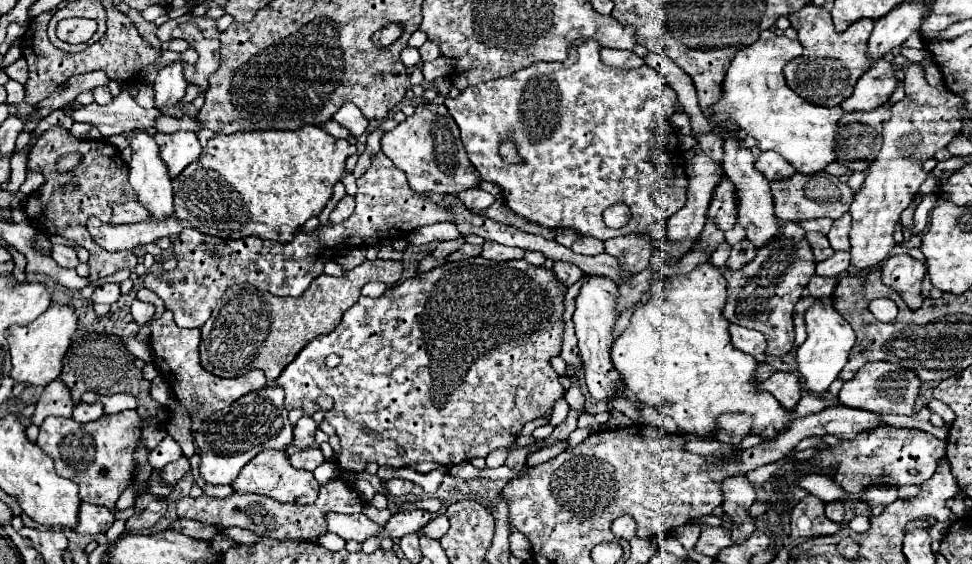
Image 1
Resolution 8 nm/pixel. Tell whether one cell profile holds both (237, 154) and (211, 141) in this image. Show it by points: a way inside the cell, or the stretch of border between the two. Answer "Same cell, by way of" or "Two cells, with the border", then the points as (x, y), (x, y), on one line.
Same cell, by way of (227, 142)

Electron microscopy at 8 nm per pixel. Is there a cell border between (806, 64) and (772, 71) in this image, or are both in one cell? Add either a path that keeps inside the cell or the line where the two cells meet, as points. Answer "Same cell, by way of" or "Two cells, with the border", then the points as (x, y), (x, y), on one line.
Two cells, with the border (798, 39), (802, 45), (803, 54), (800, 57), (791, 59), (783, 69), (788, 86), (798, 96), (812, 104), (827, 107), (840, 105)

